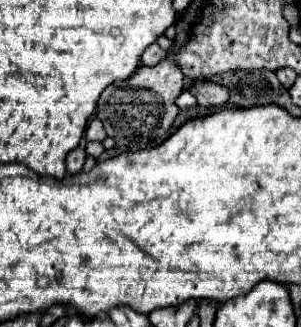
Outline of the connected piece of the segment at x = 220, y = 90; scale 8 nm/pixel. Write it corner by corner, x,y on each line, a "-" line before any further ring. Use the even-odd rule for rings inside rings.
194,81
188,91
198,99
198,105
224,105
228,101
228,87
212,81

